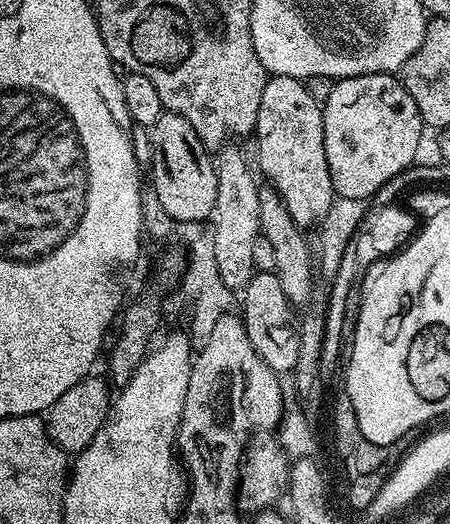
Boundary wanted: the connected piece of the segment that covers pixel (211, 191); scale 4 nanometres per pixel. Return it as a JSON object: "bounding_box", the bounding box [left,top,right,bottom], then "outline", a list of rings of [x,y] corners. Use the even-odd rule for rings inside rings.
{"bounding_box":[149,111,217,224],"outline":[[[168,111],[149,129],[152,141],[150,186],[157,193],[162,208],[176,224],[210,220],[217,201],[216,160],[201,141],[199,130],[175,112]]]}

